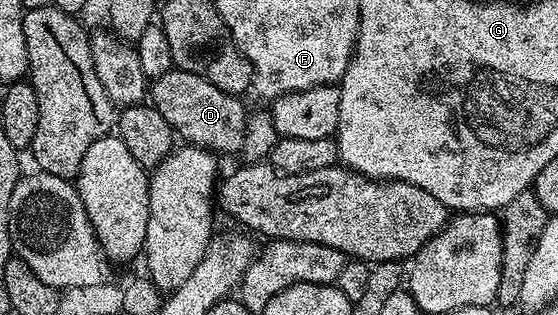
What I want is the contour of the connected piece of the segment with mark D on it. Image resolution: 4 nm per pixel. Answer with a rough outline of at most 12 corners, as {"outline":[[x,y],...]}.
{"outline":[[177,67],[152,79],[151,107],[176,137],[242,149],[240,97]]}

